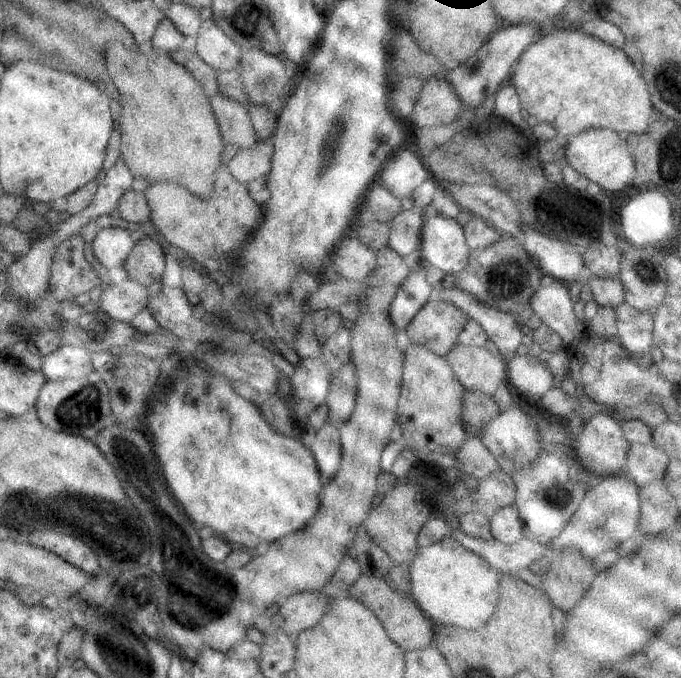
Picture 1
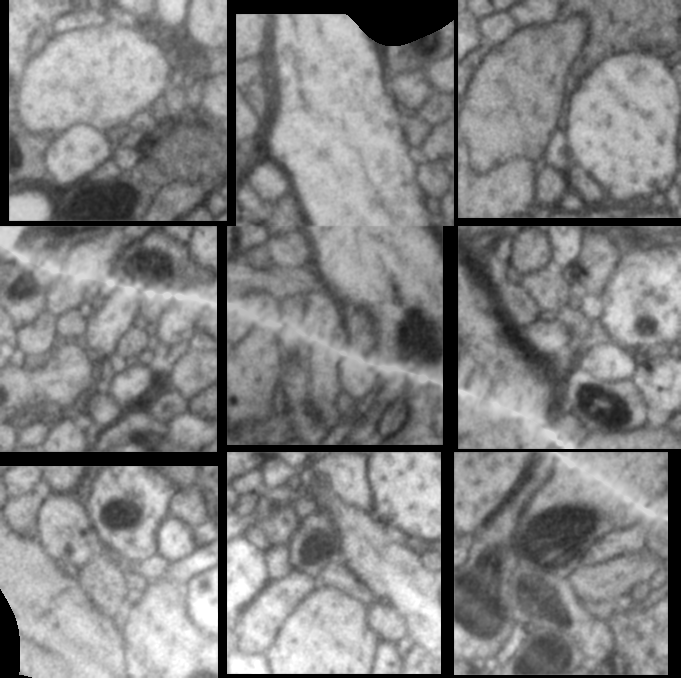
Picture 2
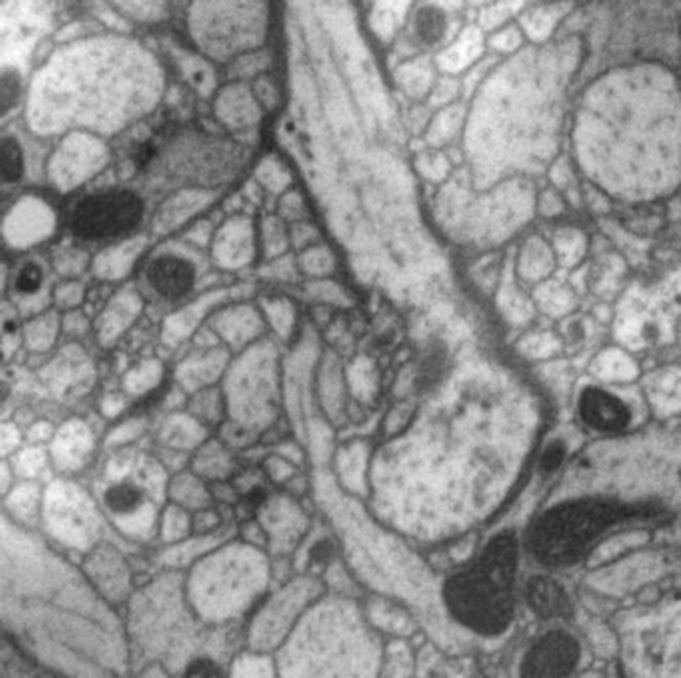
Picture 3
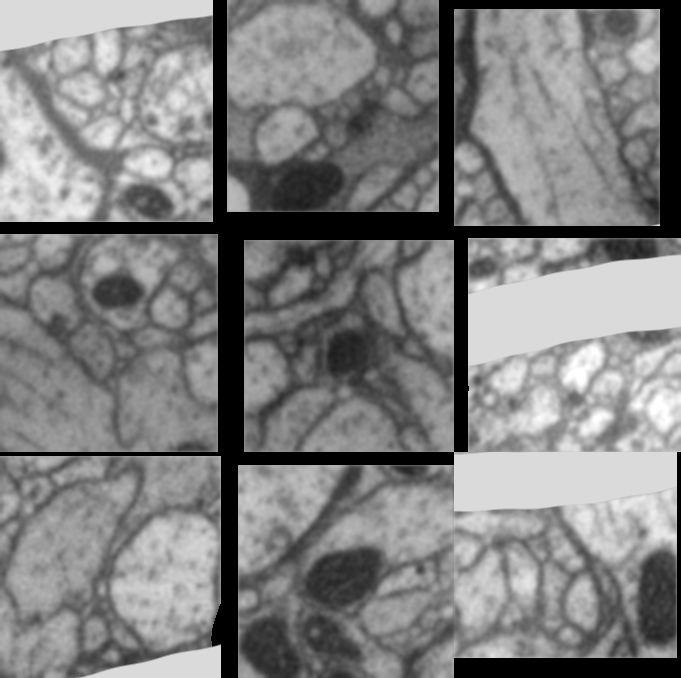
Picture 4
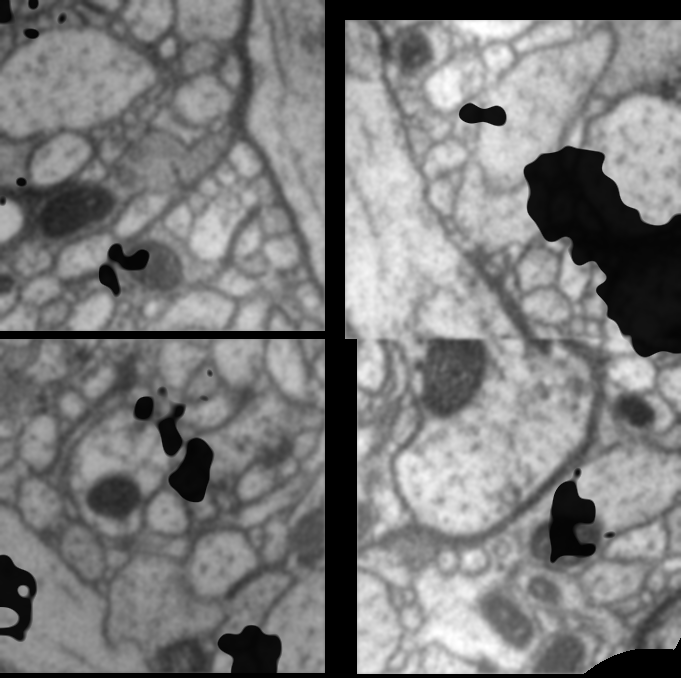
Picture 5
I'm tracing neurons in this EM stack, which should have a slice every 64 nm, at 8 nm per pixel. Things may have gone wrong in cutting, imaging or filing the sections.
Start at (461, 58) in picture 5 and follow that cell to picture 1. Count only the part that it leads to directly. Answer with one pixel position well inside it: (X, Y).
(214, 49)

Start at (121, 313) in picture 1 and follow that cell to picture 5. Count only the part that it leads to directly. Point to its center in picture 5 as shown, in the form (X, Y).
(548, 306)

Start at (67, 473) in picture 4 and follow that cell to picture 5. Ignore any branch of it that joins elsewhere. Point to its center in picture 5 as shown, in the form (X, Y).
(556, 31)

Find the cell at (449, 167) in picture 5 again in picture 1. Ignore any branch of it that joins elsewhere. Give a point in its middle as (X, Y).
(230, 118)

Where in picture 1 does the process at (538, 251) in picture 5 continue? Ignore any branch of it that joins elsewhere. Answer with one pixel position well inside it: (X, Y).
(145, 265)

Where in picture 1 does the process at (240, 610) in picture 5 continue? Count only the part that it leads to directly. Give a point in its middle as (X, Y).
(399, 618)

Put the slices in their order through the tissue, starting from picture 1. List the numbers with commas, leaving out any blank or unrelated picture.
1, 3, 2, 4, 5

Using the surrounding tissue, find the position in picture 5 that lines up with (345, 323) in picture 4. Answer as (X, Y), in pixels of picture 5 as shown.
(308, 509)

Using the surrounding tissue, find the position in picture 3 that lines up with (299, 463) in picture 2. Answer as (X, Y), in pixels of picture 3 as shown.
(304, 463)

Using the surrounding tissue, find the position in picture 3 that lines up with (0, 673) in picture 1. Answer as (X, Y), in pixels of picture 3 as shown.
(680, 673)

